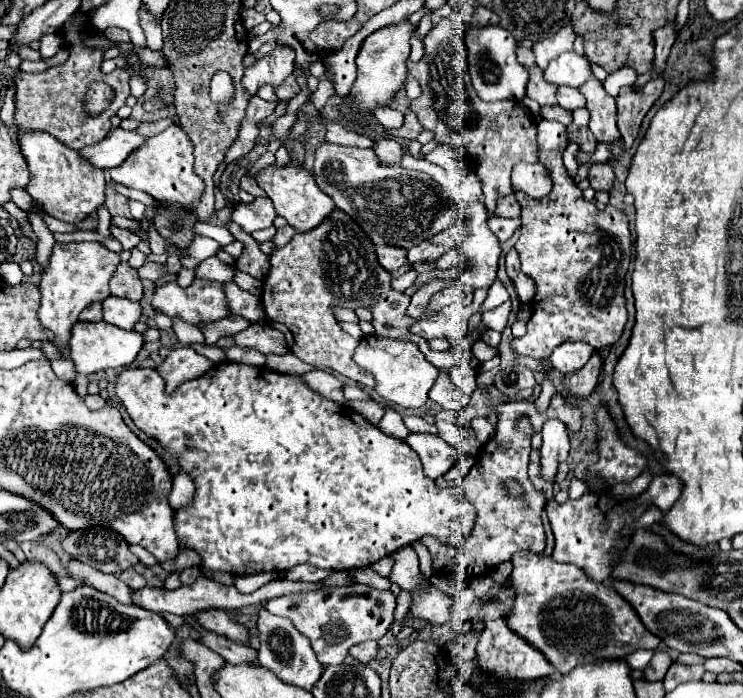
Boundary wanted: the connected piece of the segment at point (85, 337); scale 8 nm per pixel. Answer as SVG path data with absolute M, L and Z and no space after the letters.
M104 320L102 322L76 322L70 332L68 344L70 344L70 358L76 364L76 372L78 372L74 388L80 396L86 396L90 374L98 370L106 370L106 368L124 368L132 364L138 350L142 348L142 334L120 330L118 326L112 326Z

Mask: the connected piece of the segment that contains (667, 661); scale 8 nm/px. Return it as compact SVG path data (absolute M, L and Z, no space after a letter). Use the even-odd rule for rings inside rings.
M656 650L656 652L654 652L654 658L650 660L650 664L648 664L646 670L644 670L646 680L662 680L662 678L666 676L670 664L672 664L670 654L668 654L666 650Z

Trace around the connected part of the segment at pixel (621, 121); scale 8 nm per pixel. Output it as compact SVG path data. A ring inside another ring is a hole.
M658 76L640 88L636 88L636 86L626 88L618 94L618 98L616 98L618 130L620 130L624 148L632 146L632 142L638 134L638 128L642 124L642 118L646 116L650 106L658 100L658 96L662 94L662 88L664 88L664 80Z

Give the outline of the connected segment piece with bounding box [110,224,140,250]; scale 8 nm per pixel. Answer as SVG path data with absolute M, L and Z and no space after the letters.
M110 226L110 232L112 232L112 236L122 244L122 248L124 250L132 250L138 242L140 242L140 238L136 236L136 234L132 234L130 230L122 230L122 228L118 228L118 226Z

